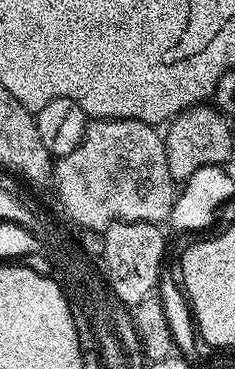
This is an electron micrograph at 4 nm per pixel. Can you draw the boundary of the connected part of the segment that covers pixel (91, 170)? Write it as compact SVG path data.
M92 119L78 149L55 160L51 182L56 183L63 214L75 226L90 231L117 221L163 224L170 217L178 194L177 180L170 177L170 165L166 165L163 134L153 124L133 119Z

